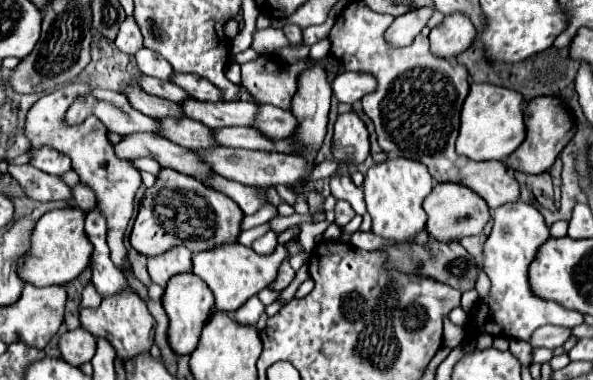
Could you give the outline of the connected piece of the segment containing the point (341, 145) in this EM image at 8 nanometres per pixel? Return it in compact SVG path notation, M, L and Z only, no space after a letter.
M342 113L334 125L334 157L340 163L362 163L370 153L370 141L364 121L354 113Z

